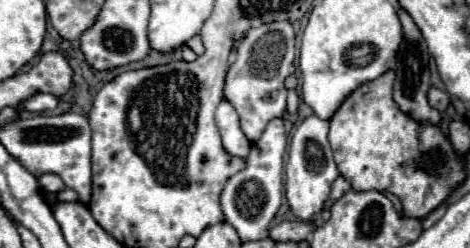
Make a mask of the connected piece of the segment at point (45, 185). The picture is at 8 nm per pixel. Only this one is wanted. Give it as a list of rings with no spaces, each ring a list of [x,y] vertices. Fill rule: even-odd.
[[[55,174],[39,176],[39,186],[41,186],[43,192],[61,192],[61,190],[65,190],[63,180],[59,176],[55,176]]]

